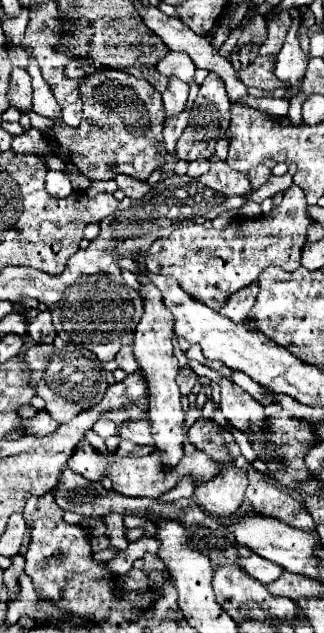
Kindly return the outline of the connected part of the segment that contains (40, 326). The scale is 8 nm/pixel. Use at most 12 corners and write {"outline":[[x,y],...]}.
{"outline":[[48,311],[28,319],[34,343],[52,343],[56,337]]}

